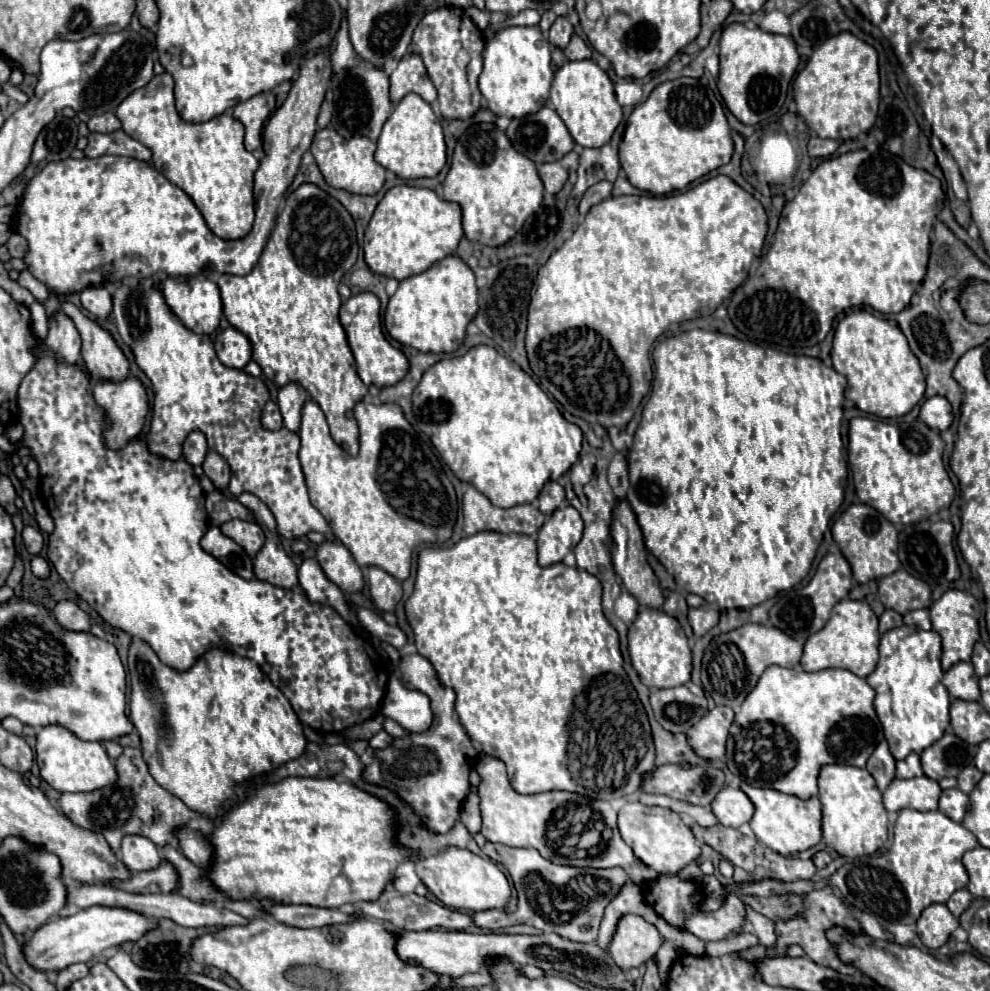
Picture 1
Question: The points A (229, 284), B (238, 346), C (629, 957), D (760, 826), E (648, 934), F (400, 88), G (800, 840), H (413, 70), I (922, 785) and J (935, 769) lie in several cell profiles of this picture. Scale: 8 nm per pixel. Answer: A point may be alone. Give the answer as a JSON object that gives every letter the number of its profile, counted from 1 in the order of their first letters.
{"A":1,"B":2,"C":3,"D":4,"E":3,"F":5,"G":4,"H":5,"I":6,"J":7}

